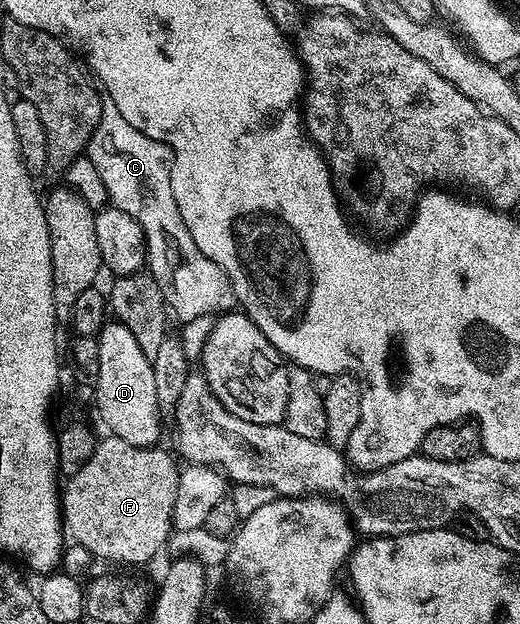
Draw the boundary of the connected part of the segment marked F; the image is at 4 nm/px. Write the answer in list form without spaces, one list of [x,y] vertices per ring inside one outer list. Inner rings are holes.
[[[106,436],[99,441],[88,464],[84,464],[76,476],[65,479],[60,494],[65,533],[69,537],[71,534],[74,537],[71,539],[95,559],[103,558],[106,562],[146,562],[158,553],[163,553],[174,524],[172,508],[176,504],[180,466],[174,463],[173,453],[170,455],[162,449],[158,446],[128,444],[128,440]]]

